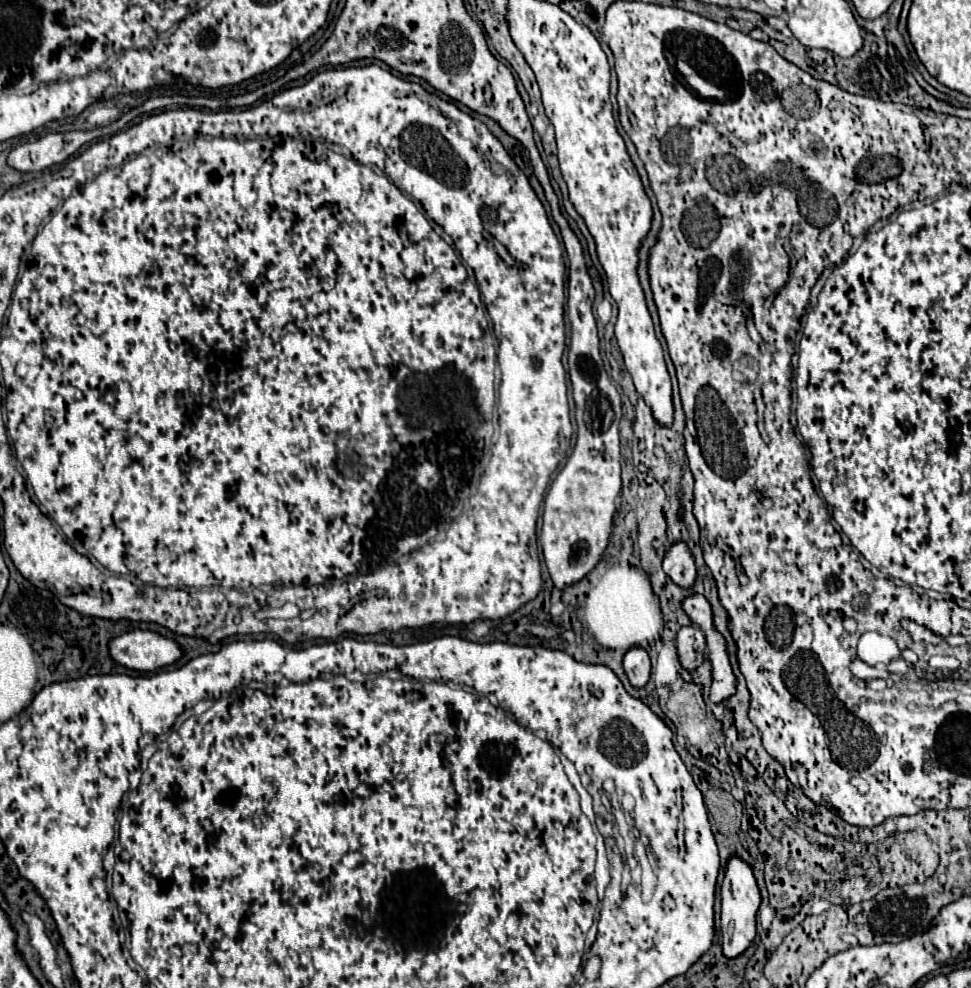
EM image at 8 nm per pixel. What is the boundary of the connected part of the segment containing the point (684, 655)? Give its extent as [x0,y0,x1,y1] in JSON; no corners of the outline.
[676,627,706,671]

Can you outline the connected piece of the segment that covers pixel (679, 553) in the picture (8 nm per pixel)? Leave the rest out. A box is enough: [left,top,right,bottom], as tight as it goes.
[662,539,698,589]

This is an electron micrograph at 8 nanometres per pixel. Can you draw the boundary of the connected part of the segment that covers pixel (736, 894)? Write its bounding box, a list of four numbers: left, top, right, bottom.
[720,855,760,957]

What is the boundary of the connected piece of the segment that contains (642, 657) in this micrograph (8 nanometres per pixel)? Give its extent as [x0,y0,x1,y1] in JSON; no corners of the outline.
[624,647,651,687]

